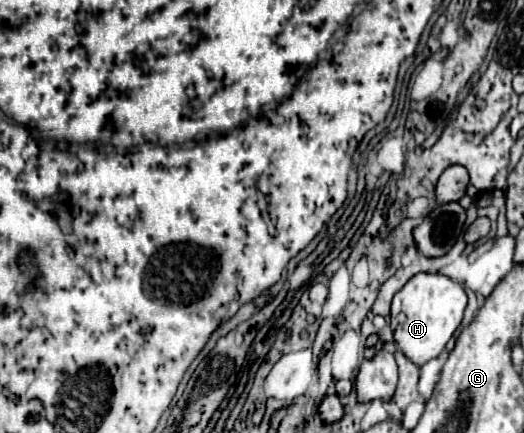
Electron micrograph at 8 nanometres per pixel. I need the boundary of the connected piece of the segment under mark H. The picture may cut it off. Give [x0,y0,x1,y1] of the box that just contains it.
[391,273,467,367]

